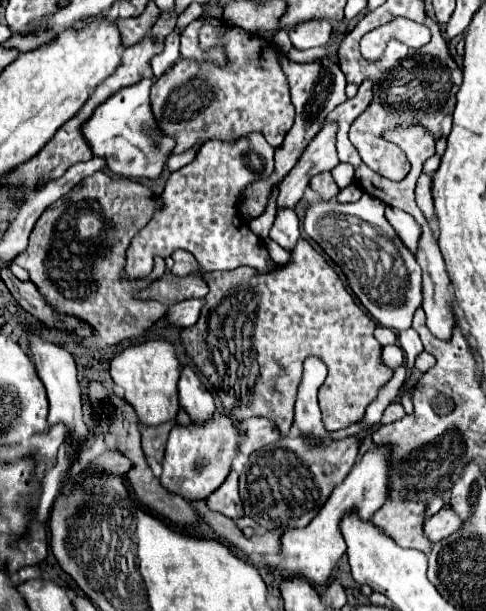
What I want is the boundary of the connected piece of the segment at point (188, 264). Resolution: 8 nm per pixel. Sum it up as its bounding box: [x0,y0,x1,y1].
[171,250,199,276]

